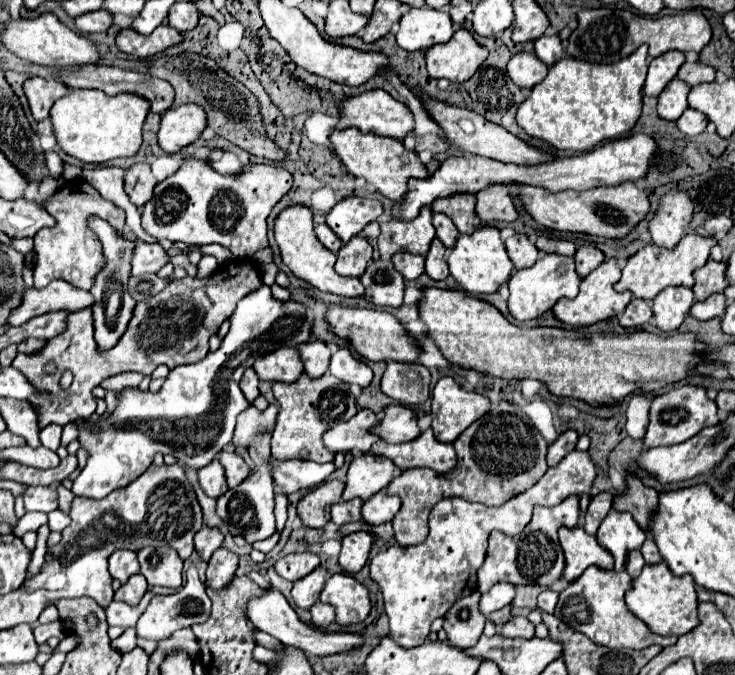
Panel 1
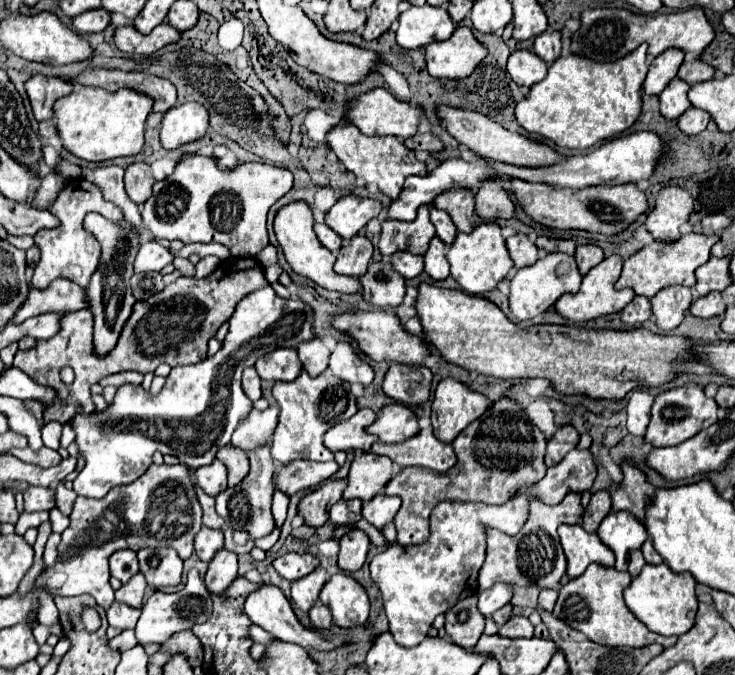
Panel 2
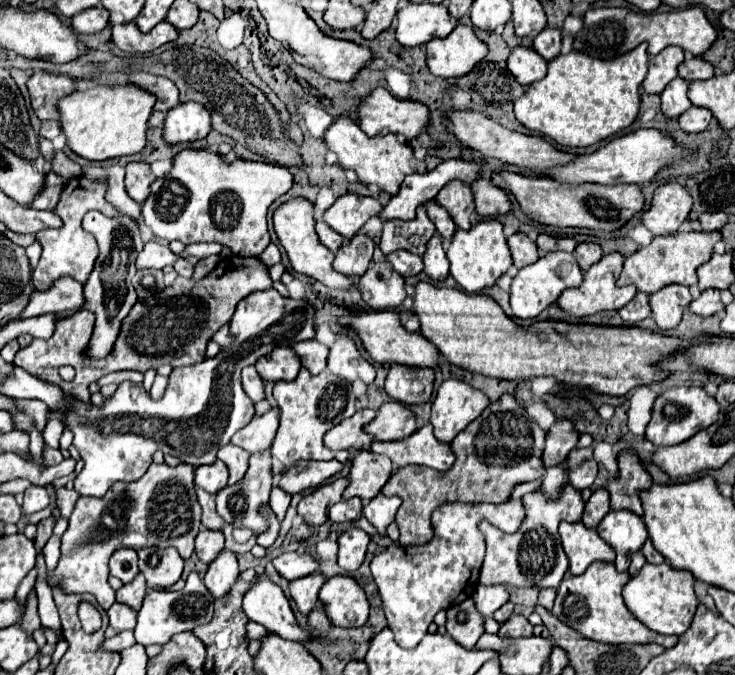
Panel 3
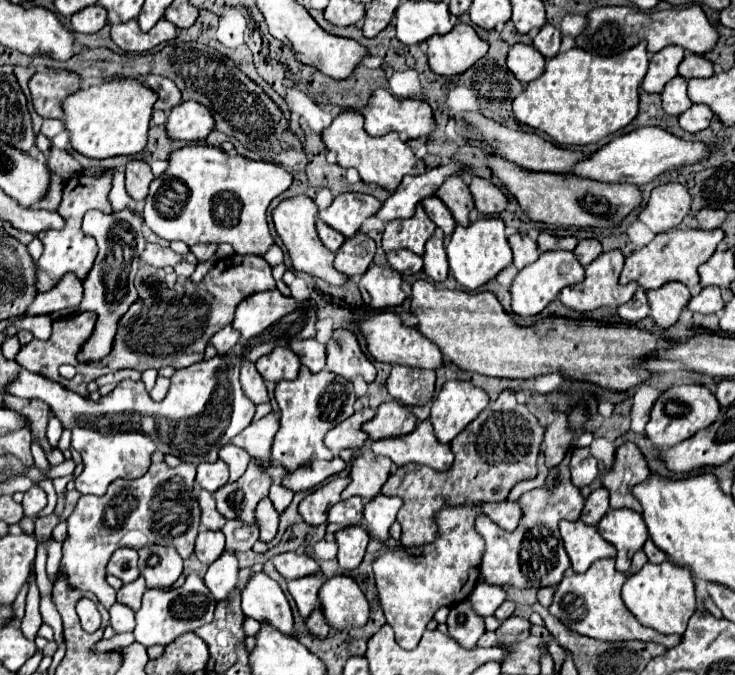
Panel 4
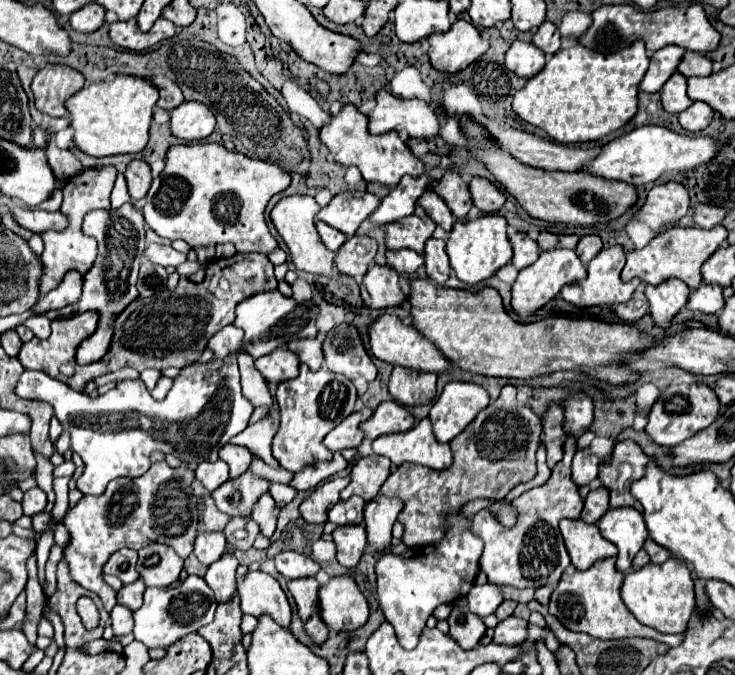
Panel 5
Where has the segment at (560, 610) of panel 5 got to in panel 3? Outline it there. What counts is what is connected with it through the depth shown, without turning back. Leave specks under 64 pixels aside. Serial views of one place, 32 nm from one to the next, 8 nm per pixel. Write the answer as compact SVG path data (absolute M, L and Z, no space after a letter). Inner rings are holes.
M594 562L584 574L568 576L562 580L552 614L560 618L564 624L568 624L570 628L582 632L586 638L592 638L596 642L614 644L614 646L656 642L656 644L662 644L664 648L672 648L678 642L676 636L662 636L658 632L652 632L640 620L636 620L636 616L632 616L632 612L626 608L622 600L622 588L628 580L630 580L630 574L618 572L614 564Z

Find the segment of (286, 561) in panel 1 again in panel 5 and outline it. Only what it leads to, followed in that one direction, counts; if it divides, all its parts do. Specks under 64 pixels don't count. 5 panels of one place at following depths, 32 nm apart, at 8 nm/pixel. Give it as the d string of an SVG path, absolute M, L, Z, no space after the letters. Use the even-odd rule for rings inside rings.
M280 552L276 558L276 570L286 578L286 580L294 580L294 578L306 578L306 576L316 576L320 566L318 562L314 562L310 556L306 554L298 554L298 552Z

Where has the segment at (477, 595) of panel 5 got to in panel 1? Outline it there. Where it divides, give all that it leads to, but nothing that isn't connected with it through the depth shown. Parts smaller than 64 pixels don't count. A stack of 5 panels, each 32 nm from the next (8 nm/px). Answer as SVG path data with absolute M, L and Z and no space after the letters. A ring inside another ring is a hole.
M494 584L486 594L482 594L482 600L480 600L480 612L490 616L494 610L500 610L508 604L512 604L516 596L516 588L512 584Z

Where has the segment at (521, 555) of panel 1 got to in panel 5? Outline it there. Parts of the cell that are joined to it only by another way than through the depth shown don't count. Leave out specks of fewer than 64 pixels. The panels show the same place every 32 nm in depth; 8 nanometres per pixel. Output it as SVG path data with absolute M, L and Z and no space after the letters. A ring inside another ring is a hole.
M570 436L564 444L564 458L554 466L550 480L540 488L532 488L532 490L524 492L522 496L518 496L512 502L518 508L518 514L520 514L514 528L500 526L500 522L486 510L480 510L474 516L472 530L474 530L474 534L478 534L484 540L484 554L480 558L480 570L488 576L488 582L498 584L498 586L514 586L514 588L528 588L528 586L530 588L540 588L540 586L546 586L546 584L558 584L560 576L570 566L570 556L564 548L564 540L560 536L558 522L562 518L580 518L582 504L584 504L584 500L578 492L578 486L570 480L570 462L572 462L574 452L576 452L576 438Z

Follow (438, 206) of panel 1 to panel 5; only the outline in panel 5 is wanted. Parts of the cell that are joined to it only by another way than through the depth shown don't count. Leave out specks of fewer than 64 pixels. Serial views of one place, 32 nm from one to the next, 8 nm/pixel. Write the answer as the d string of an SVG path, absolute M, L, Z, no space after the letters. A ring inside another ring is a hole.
M446 172L444 178L434 184L434 192L446 202L446 206L458 220L466 220L472 208L472 196L468 184L460 178L458 172Z

